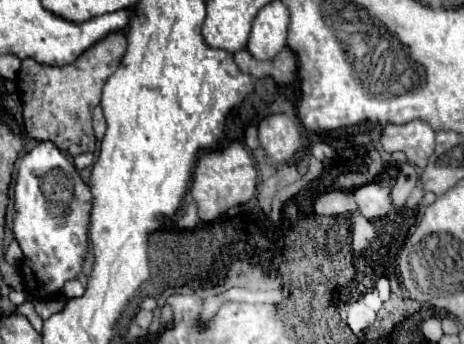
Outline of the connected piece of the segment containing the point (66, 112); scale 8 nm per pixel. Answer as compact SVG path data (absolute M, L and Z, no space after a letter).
M122 31L108 35L94 47L84 51L74 63L64 67L44 67L34 59L24 59L18 71L18 85L22 91L22 117L30 137L54 139L58 149L76 157L96 149L92 131L92 109L100 103L106 79L116 71L126 53L126 35Z

